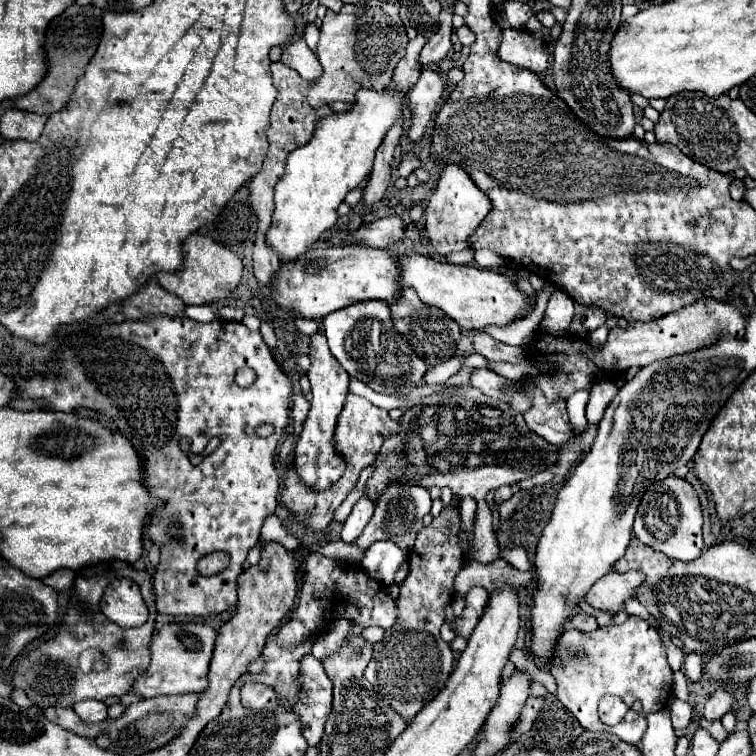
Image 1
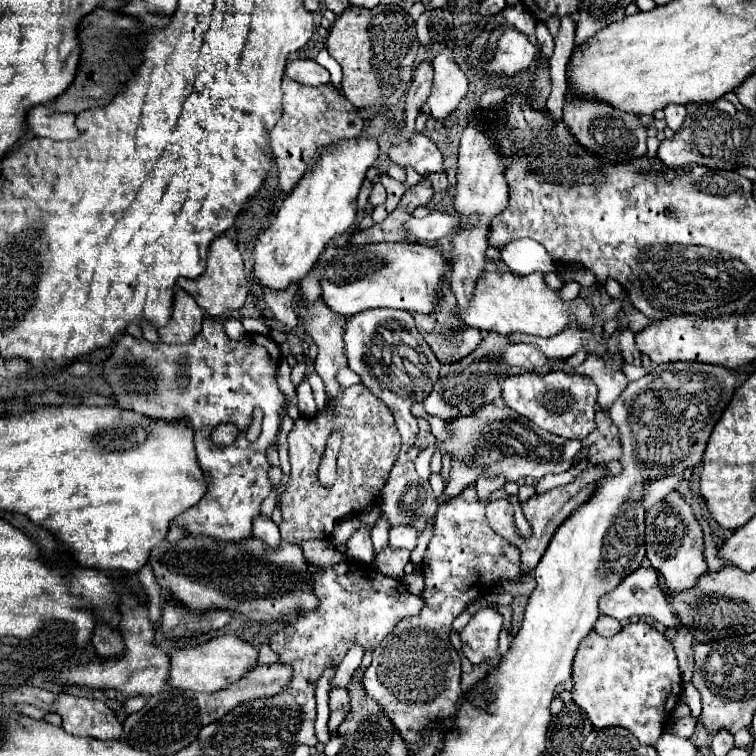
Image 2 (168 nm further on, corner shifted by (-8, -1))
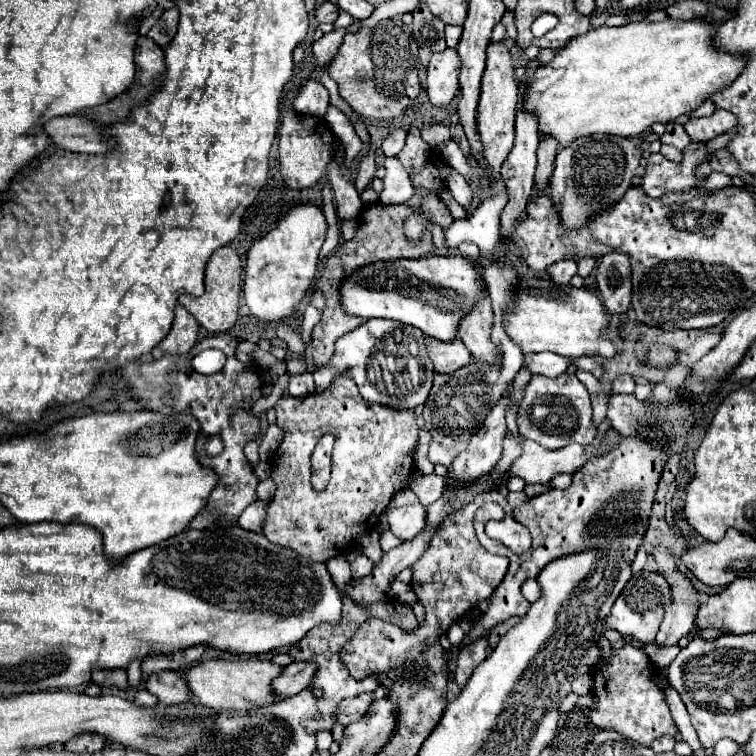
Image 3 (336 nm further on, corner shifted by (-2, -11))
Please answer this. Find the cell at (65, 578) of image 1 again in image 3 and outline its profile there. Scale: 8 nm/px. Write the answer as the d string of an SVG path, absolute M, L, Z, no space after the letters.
M94 668L92 670L92 682L100 684L100 686L118 686L118 688L126 688L128 686L128 678L126 678L126 670L124 668L116 668L116 670Z

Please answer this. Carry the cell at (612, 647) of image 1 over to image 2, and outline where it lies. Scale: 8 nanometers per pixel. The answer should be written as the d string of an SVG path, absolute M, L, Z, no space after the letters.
M632 622L620 630L620 634L612 638L604 638L596 632L588 634L580 644L580 650L574 658L574 672L572 672L572 698L574 702L586 710L594 728L608 728L608 726L622 726L632 730L632 734L644 744L656 744L660 734L670 720L674 706L680 702L682 692L682 678L678 672L678 660L674 654L672 644L660 634L656 628L646 626L644 622Z

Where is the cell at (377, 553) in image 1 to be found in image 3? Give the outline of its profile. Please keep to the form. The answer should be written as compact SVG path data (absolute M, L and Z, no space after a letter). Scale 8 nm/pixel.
M422 504L390 508L390 512L386 514L386 520L394 536L398 536L400 540L410 540L424 528L426 508Z

